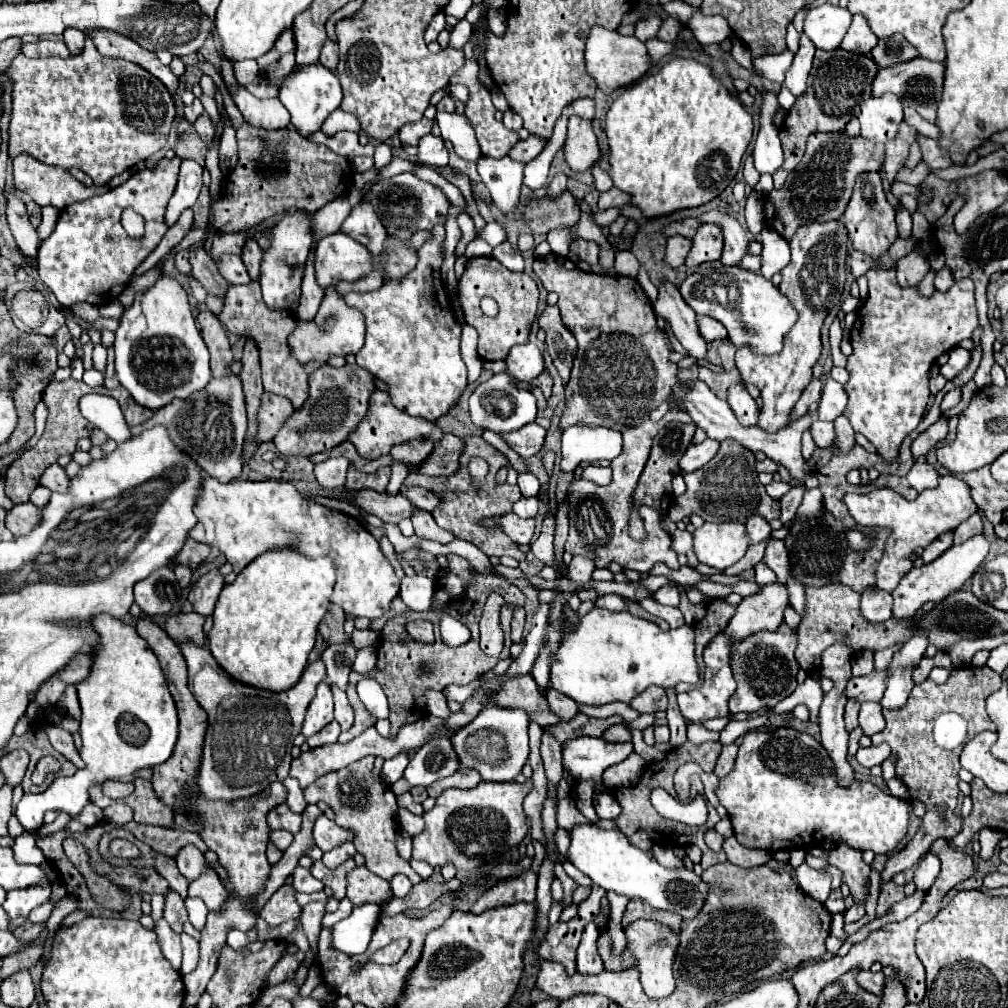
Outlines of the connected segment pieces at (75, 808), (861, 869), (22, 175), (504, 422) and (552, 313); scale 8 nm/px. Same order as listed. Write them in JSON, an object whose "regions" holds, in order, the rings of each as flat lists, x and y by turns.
{"regions":[[[106,614,94,618,94,628,100,634,100,644,94,648,94,668,90,672,90,678,82,680,76,686,82,706,80,758,84,760,84,768,80,768,73,776,57,777,52,786,42,794,22,796,22,800,16,806,16,818,26,830,38,830,44,824,44,814,48,810,64,810,76,816,88,804,88,790,92,784,104,784,106,780,132,776,136,770,142,768,154,768,172,756,174,746,178,742,178,710,168,690,166,676,162,674,158,658,154,656,150,646,136,634,132,626]],[[836,846,828,852,828,862,844,872,844,882,850,886,854,902,866,902,870,896,870,866,864,864,862,852,848,846]],[[26,154,14,158,14,184,16,184,16,190,20,192,26,192,28,196,32,196,34,202,38,202,38,206,54,206,58,210,64,210,66,206,74,204,74,202,80,202,80,200,86,200,86,198,92,198,92,196,98,196,98,194,104,194,110,186,104,184,104,186,84,186,82,182,74,180,66,170,62,168,56,168,56,166,48,166,48,164,42,164]],[[506,372,494,374,482,382,470,396,470,420,476,428,494,432,512,432,536,420,536,398,522,388,516,388]],[[546,306,546,310,538,318,538,326,546,332,546,348,552,356,554,366,558,368,564,384,566,384,570,378,572,354,576,350,576,338,564,326,558,306]]]}

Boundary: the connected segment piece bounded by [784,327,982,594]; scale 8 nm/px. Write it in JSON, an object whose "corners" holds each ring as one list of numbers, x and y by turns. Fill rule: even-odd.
{"corners":[[978,327,974,330,971,340,975,343,974,350,971,352,971,361,968,366,960,372,954,380,949,381,944,388,935,395,935,401,930,410,923,417,922,421,902,442,900,446,898,458,896,462,886,462,882,460,878,454,870,454,866,448,862,448,860,444,856,444,850,452,840,452,838,450,838,444,836,440,832,442,830,450,832,450,832,458,826,466,822,466,820,470,816,470,816,478,818,478,818,488,822,490,822,496,824,496,824,514,820,514,818,518,810,518,806,522,802,520,792,520,792,524,788,526,788,536,784,538,784,544,790,552,790,570,792,570,792,578,796,578,798,582,802,582,804,586,812,586,812,588,818,588,818,586,826,586,826,584,834,584,834,582,840,582,848,588,852,588,854,592,862,594,866,588,874,586,874,564,880,560,882,556,882,550,884,549,884,544,890,530,888,528,883,528,881,533,874,533,875,540,872,542,871,548,867,552,852,552,850,550,850,544,846,542,846,532,848,530,856,529,857,524,850,518,844,502,842,502,842,496,846,492,872,492,872,490,878,490,878,488,890,488,894,492,898,492,900,496,904,496,906,500,914,500,918,496,918,492,914,492,906,478,908,470,912,468,914,464,914,458,910,454,910,444,916,439,922,432,928,429,932,424,934,424,940,417,941,412,939,406,944,398,944,396,956,386,964,386,968,381,970,381,982,358,982,349,980,348,980,335,982,329],[854,468,876,468,880,472,880,478,876,482,870,482,870,484,860,484,860,486,854,486,846,480,846,474]]}

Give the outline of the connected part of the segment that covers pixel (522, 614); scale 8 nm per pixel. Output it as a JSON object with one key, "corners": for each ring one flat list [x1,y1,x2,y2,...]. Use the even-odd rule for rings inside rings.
{"corners":[[514,608,514,618,512,618,512,642,518,644,522,640,522,630,526,624,526,612,524,608]]}

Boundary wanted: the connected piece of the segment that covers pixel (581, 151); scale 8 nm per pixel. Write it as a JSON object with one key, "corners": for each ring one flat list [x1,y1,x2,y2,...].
{"corners":[[570,116,564,152,566,152,568,166,576,172,582,172,582,170,594,166,594,162,600,158,600,148,598,148,592,120,584,120,580,116]]}

